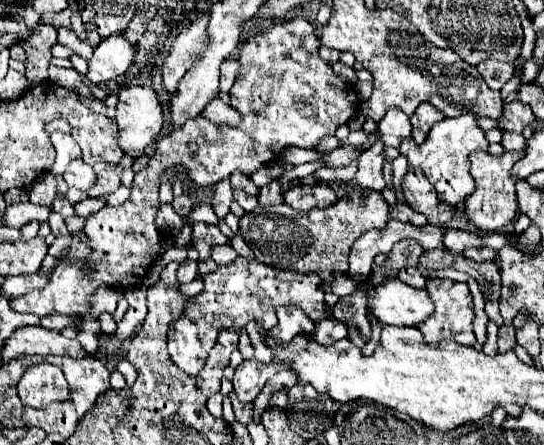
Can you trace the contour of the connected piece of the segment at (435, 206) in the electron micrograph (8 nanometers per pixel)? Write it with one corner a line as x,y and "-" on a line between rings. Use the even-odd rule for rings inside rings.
409,168
402,182
402,191
407,204
411,204
415,212
421,212
429,224
441,226
455,216
455,208
439,202
435,188
423,174
419,174
419,169

